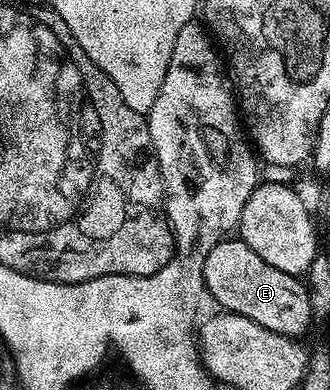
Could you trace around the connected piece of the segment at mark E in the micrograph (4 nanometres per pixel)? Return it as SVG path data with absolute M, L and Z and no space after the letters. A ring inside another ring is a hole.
M225 238L209 249L205 257L203 285L206 294L212 295L223 306L220 308L224 312L249 317L249 321L257 321L257 325L273 333L303 337L307 326L313 323L306 282L261 261L261 257L257 257L241 238Z

